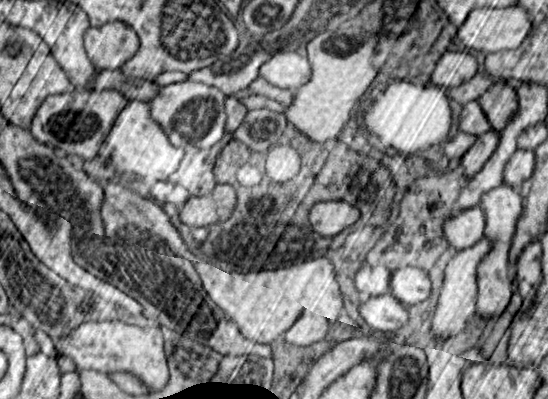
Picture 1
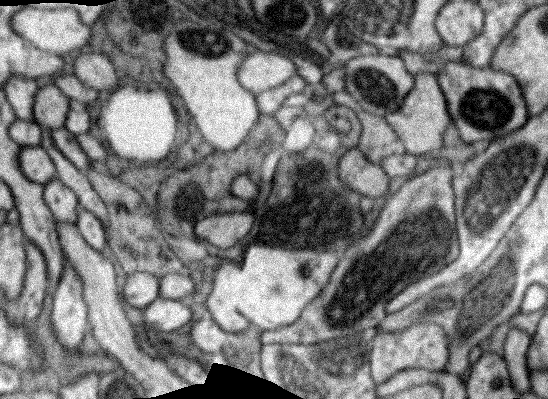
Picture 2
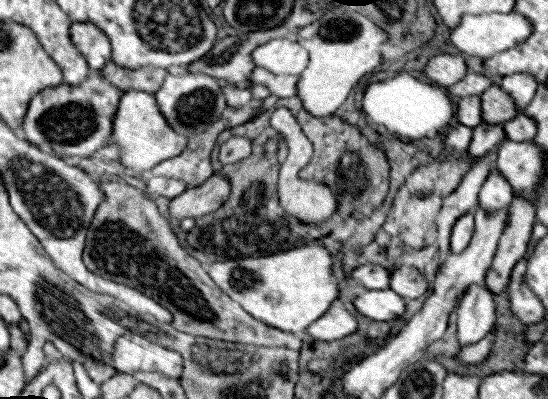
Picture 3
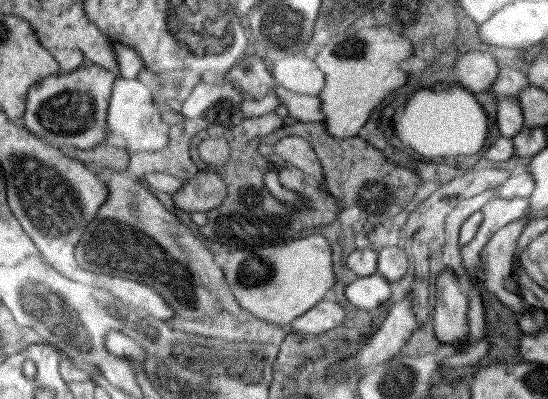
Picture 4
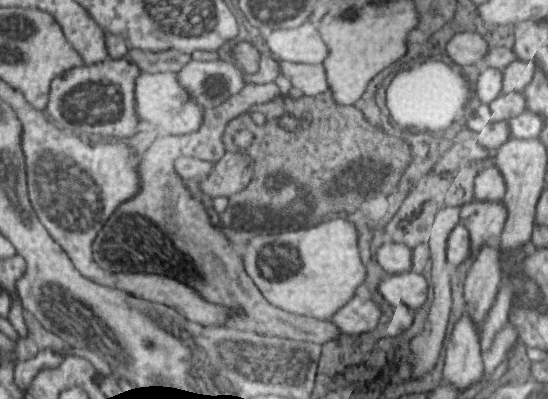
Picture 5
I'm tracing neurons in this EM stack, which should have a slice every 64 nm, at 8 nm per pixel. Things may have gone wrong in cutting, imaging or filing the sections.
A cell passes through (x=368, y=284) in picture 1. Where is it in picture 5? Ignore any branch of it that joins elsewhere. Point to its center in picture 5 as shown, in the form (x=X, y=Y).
(x=395, y=258)

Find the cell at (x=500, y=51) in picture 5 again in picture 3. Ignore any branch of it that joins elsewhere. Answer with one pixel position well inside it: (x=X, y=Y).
(x=473, y=83)

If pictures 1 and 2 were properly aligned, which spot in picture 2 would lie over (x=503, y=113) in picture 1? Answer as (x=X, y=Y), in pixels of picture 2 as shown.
(x=55, y=114)

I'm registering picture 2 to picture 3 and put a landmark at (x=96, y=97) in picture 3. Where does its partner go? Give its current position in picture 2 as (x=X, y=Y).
(x=454, y=78)

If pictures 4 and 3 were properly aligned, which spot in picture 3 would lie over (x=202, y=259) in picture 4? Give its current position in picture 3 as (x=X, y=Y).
(x=192, y=264)

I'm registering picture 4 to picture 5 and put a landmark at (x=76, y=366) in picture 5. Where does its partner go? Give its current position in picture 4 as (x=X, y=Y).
(x=49, y=360)

